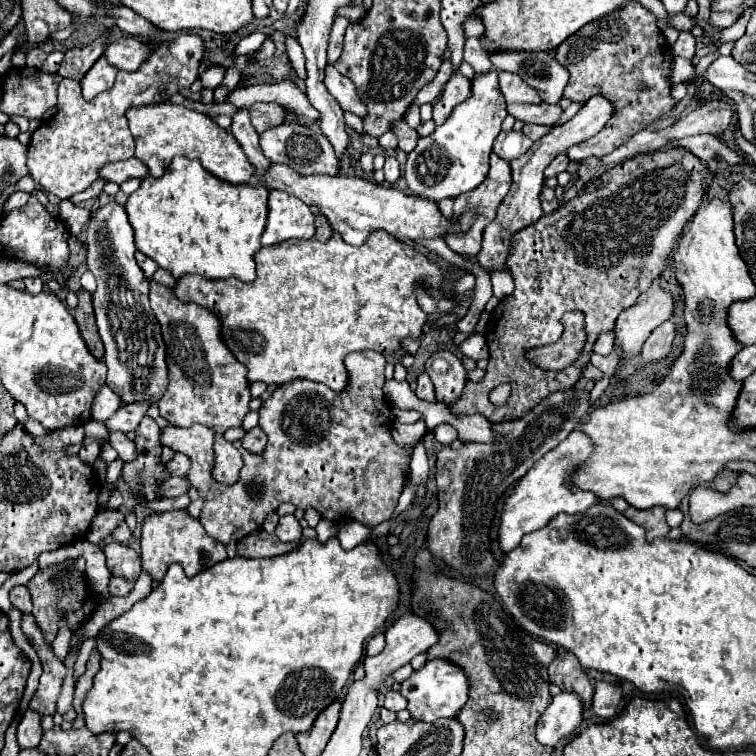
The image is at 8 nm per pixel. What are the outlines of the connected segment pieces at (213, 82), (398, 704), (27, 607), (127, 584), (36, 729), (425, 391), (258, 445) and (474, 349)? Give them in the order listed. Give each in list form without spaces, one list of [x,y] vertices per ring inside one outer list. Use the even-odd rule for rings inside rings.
[[[212,67],[199,75],[199,79],[204,88],[216,88],[224,78],[225,69],[222,67]]]
[[[386,692],[386,696],[384,696],[384,708],[392,710],[392,712],[404,710],[406,708],[406,698],[400,692]]]
[[[14,586],[10,590],[10,602],[22,612],[28,614],[32,610],[32,600],[30,600],[30,592],[26,586]]]
[[[112,578],[110,580],[110,594],[118,594],[118,596],[128,596],[134,588],[134,582],[124,580],[124,578]]]
[[[26,710],[22,714],[22,720],[18,724],[18,746],[20,748],[36,748],[42,738],[42,726],[40,726],[40,714]]]
[[[426,374],[418,376],[418,388],[416,388],[416,396],[420,400],[428,400],[434,402],[434,386],[430,384],[430,378]]]
[[[256,426],[256,428],[248,430],[246,436],[242,438],[242,446],[252,454],[260,454],[264,450],[264,446],[266,446],[266,434],[262,432],[262,428]]]
[[[472,334],[468,340],[462,342],[460,352],[462,352],[464,356],[474,358],[474,360],[486,358],[486,340],[484,340],[484,336],[482,336],[482,334]]]

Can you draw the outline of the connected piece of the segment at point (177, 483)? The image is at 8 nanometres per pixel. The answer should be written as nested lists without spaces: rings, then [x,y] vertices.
[[[182,476],[182,478],[168,478],[168,480],[162,480],[158,484],[158,498],[172,498],[172,496],[180,496],[184,492],[190,490],[190,482]]]

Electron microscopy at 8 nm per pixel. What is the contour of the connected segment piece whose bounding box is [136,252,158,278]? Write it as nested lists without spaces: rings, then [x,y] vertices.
[[[136,252],[136,262],[146,278],[152,278],[152,274],[158,270],[158,264],[154,264],[154,260],[150,260],[148,256],[142,256],[142,252]]]

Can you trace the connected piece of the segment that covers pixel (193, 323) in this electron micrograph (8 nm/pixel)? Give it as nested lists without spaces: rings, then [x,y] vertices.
[[[150,280],[150,306],[154,316],[162,326],[162,336],[166,342],[166,360],[168,360],[168,390],[160,400],[160,416],[170,424],[192,426],[204,424],[214,430],[214,468],[212,478],[220,484],[234,484],[242,470],[242,456],[224,440],[228,428],[242,426],[244,416],[248,414],[250,402],[250,384],[246,380],[246,368],[230,356],[230,350],[222,344],[218,336],[218,318],[198,306],[182,304],[172,290]]]

